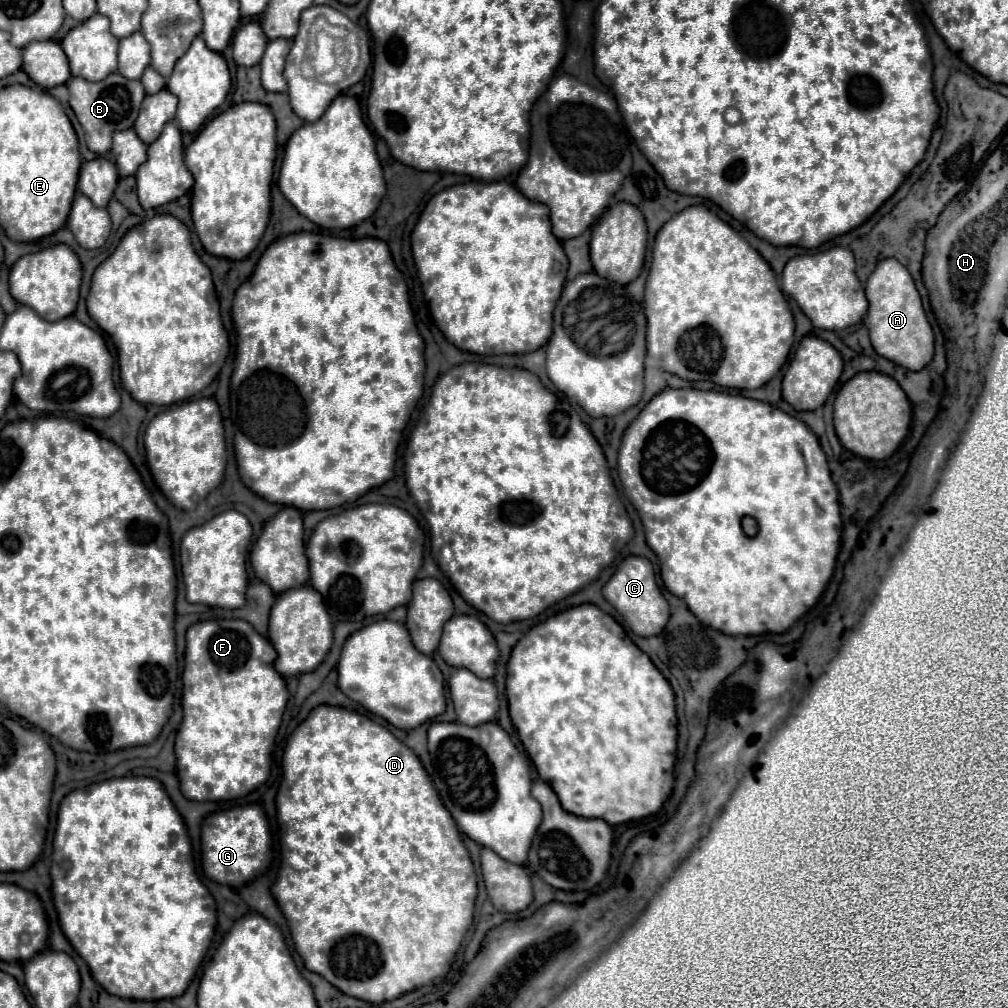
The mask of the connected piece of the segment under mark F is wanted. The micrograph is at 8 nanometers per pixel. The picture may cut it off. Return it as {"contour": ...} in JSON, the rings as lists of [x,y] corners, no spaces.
{"contour":[[[211,619],[195,623],[187,629],[185,639],[183,721],[175,739],[181,793],[195,801],[229,801],[245,797],[269,777],[271,745],[289,699],[283,677],[273,669],[277,653],[271,643],[251,627],[251,623],[239,619]]]}

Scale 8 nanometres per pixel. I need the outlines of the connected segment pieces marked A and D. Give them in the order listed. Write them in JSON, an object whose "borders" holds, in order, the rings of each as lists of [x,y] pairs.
{"borders":[[[[897,259],[879,261],[877,269],[865,283],[865,295],[869,301],[867,327],[873,349],[881,357],[909,371],[921,371],[933,359],[933,331],[925,317],[921,297],[913,285],[909,271]]],[[[319,705],[289,737],[283,753],[283,781],[277,795],[277,823],[281,827],[281,849],[283,861],[277,875],[277,881],[271,887],[271,893],[291,927],[291,937],[295,949],[301,955],[305,967],[313,973],[319,973],[333,987],[343,991],[349,997],[367,1001],[367,1003],[385,1003],[393,1001],[413,989],[423,985],[437,983],[451,967],[455,951],[461,947],[463,935],[467,933],[473,921],[475,897],[477,897],[477,877],[469,853],[459,839],[459,829],[451,813],[441,803],[427,771],[423,769],[419,757],[401,743],[389,729],[379,723],[373,723],[369,717],[333,705]]]]}

